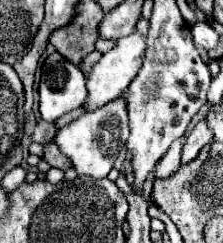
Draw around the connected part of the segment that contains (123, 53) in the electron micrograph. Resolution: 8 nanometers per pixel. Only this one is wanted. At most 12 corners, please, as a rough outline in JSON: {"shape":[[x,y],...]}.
{"shape":[[138,30],[94,64],[86,108],[122,96],[146,56]]}

